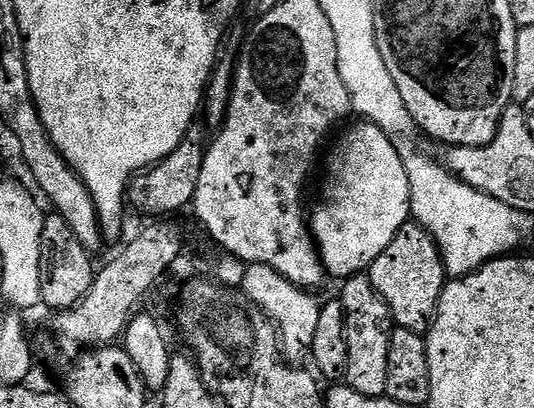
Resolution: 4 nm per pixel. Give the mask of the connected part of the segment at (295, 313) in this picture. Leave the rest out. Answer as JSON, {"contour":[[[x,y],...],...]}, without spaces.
{"contour":[[[249,264],[246,265],[246,269],[241,287],[242,295],[259,311],[264,312],[268,320],[275,325],[279,334],[282,359],[292,366],[302,365],[302,360],[306,361],[310,357],[313,337],[317,335],[320,301],[315,301],[311,297],[314,295],[308,289],[298,288],[269,266]]]}

